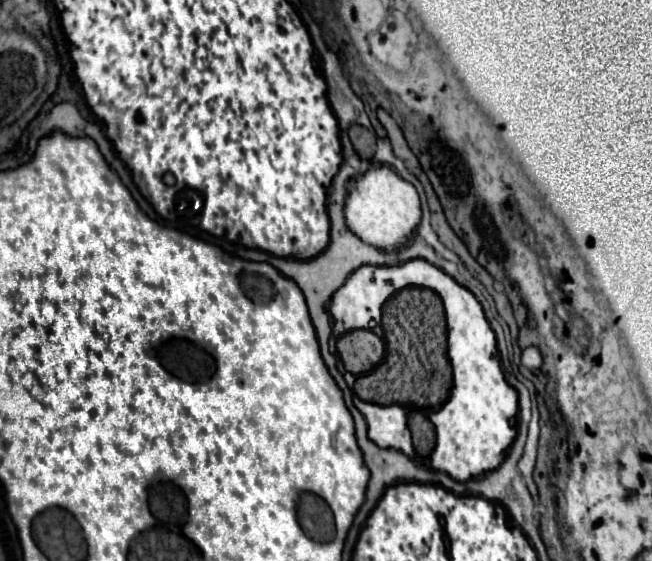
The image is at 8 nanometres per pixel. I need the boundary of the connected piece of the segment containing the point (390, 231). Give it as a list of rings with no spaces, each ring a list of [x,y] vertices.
[[[380,165],[376,169],[368,169],[364,177],[354,181],[352,189],[348,191],[344,217],[352,233],[356,233],[364,243],[390,253],[410,241],[412,233],[422,221],[422,207],[414,185],[396,175],[392,167]]]

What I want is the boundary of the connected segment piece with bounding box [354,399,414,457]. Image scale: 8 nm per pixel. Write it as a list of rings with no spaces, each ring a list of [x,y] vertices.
[[[354,399],[354,405],[364,413],[368,421],[368,437],[384,447],[396,449],[414,457],[410,429],[408,429],[408,409],[400,405],[376,405]]]

